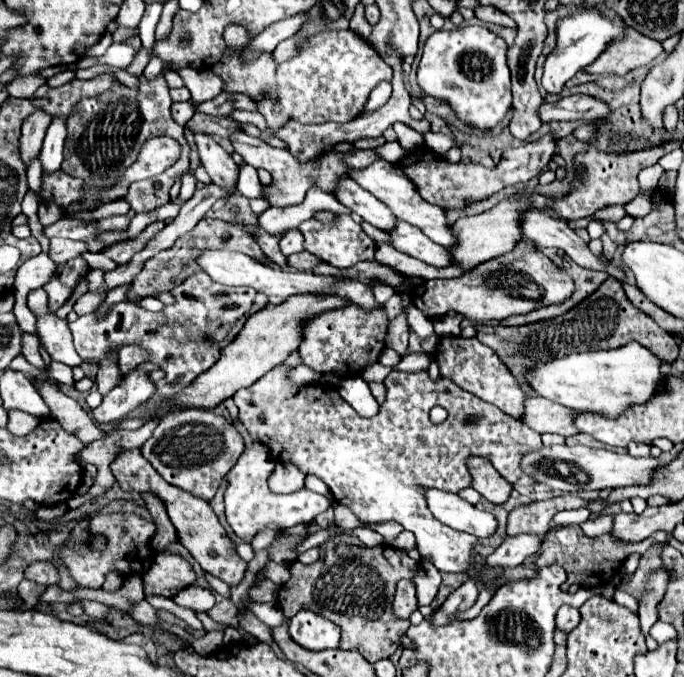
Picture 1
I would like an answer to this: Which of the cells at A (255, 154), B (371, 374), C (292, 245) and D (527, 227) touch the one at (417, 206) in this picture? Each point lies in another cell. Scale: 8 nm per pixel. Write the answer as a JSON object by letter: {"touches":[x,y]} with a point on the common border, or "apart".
{"A":{"touches":[358,168]},"B":"apart","C":"apart","D":"apart"}

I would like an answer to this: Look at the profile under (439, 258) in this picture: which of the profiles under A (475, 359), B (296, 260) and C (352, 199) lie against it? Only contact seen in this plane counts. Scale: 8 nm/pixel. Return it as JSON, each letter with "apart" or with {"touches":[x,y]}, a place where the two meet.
{"A":"apart","B":"apart","C":{"touches":[391,227]}}

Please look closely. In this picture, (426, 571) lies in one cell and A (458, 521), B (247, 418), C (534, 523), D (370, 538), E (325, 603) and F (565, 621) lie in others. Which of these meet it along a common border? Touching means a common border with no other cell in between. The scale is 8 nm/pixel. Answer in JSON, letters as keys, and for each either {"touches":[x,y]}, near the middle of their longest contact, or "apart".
{"A":"apart","B":{"touches":[435,566]},"C":"apart","D":"apart","E":{"touches":[415,570]},"F":"apart"}

